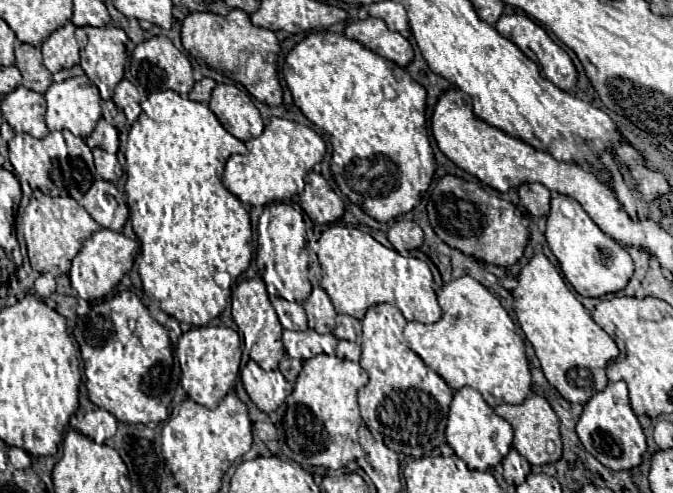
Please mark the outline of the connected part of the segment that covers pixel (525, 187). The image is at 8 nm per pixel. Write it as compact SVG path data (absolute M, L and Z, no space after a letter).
M523 183L519 185L519 199L521 205L535 217L547 215L549 213L549 201L551 201L551 191L541 185L541 183Z

